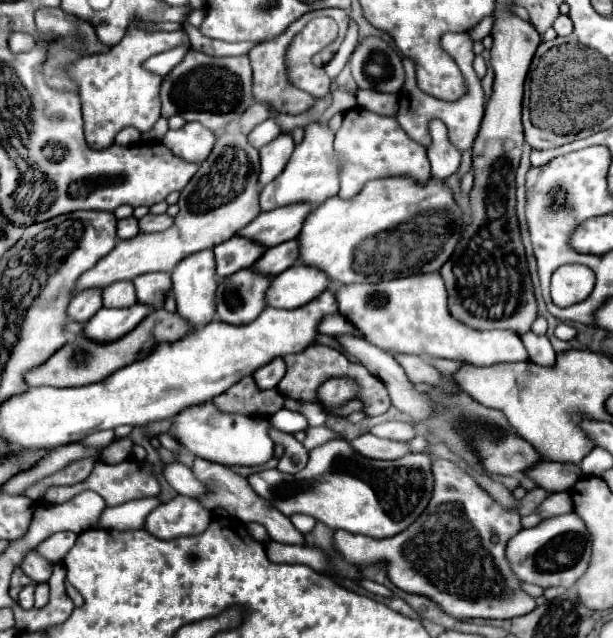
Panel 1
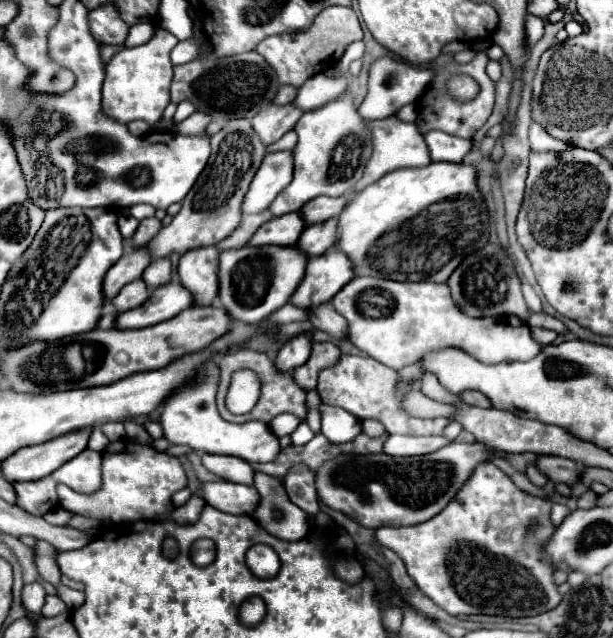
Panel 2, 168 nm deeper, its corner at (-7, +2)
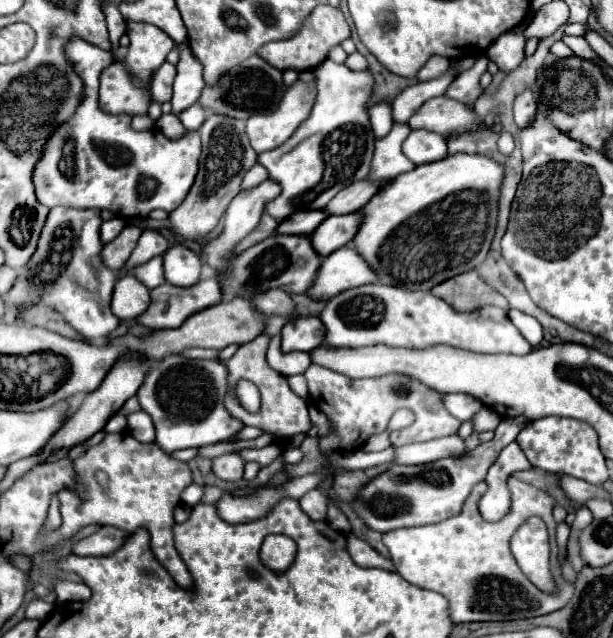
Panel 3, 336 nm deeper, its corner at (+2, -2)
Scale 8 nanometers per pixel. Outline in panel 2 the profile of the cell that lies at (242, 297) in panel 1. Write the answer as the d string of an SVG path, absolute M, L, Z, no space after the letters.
M261 246L227 250L219 256L219 298L233 320L257 324L289 302L305 276L307 256L293 246Z

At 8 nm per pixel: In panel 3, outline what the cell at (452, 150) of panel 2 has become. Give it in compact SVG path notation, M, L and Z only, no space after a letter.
M412 130L402 144L402 152L414 164L428 164L448 156L446 140L440 134L428 130Z

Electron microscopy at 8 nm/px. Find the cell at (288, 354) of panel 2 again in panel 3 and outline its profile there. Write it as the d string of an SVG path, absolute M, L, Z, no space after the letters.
M294 316L282 328L282 350L310 352L324 342L324 324L318 316Z

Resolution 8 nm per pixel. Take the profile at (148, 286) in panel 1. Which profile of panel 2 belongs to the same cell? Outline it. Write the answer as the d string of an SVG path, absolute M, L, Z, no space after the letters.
M167 258L155 260L149 264L149 268L143 272L143 280L149 288L157 288L161 284L169 284L171 282L171 264Z

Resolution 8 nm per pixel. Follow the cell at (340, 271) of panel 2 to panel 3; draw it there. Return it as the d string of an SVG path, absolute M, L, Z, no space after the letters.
M344 246L322 260L318 278L308 290L308 296L316 300L330 300L348 288L358 288L374 282L378 282L378 276L372 272L368 262L354 248Z

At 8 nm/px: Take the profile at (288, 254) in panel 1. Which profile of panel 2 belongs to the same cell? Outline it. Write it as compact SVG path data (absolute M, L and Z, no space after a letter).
M335 220L313 224L307 226L305 232L301 232L295 248L299 248L299 252L305 252L305 256L321 256L329 248L333 248L335 236L337 236Z

